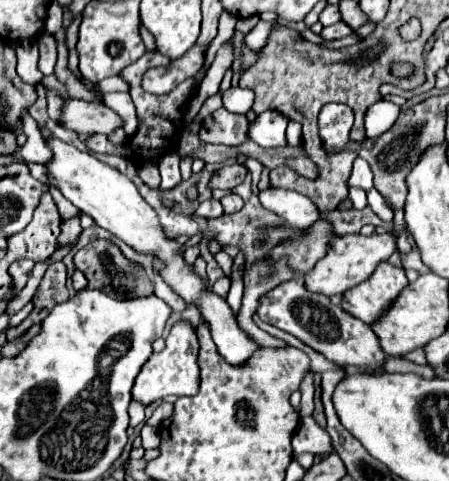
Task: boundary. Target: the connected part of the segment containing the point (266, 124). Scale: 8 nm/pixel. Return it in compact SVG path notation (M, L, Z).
M262 112L250 124L248 138L260 144L262 148L284 146L286 144L286 136L284 136L286 124L288 124L288 118L284 118L280 112Z

